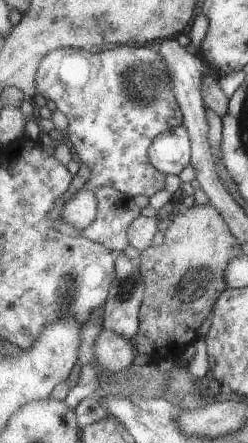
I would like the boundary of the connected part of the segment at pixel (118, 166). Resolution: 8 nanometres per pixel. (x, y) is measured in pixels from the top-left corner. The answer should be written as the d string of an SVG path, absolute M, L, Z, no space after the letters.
M154 44L109 46L96 54L75 47L53 49L46 52L38 64L35 93L46 101L51 100L68 119L68 140L81 164L89 171L85 186L92 189L113 187L130 199L136 196L149 198L165 188L165 176L150 165L147 151L158 134L181 126L183 117L172 93L168 68L154 50Z

